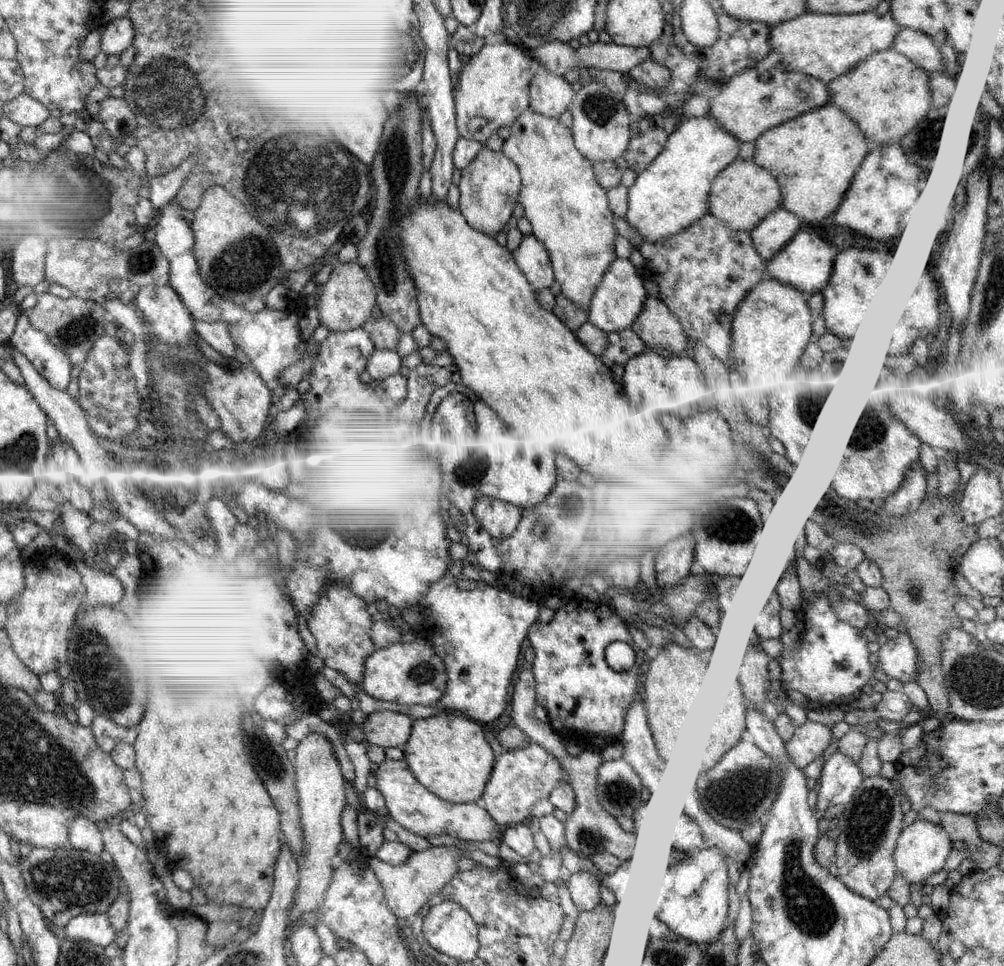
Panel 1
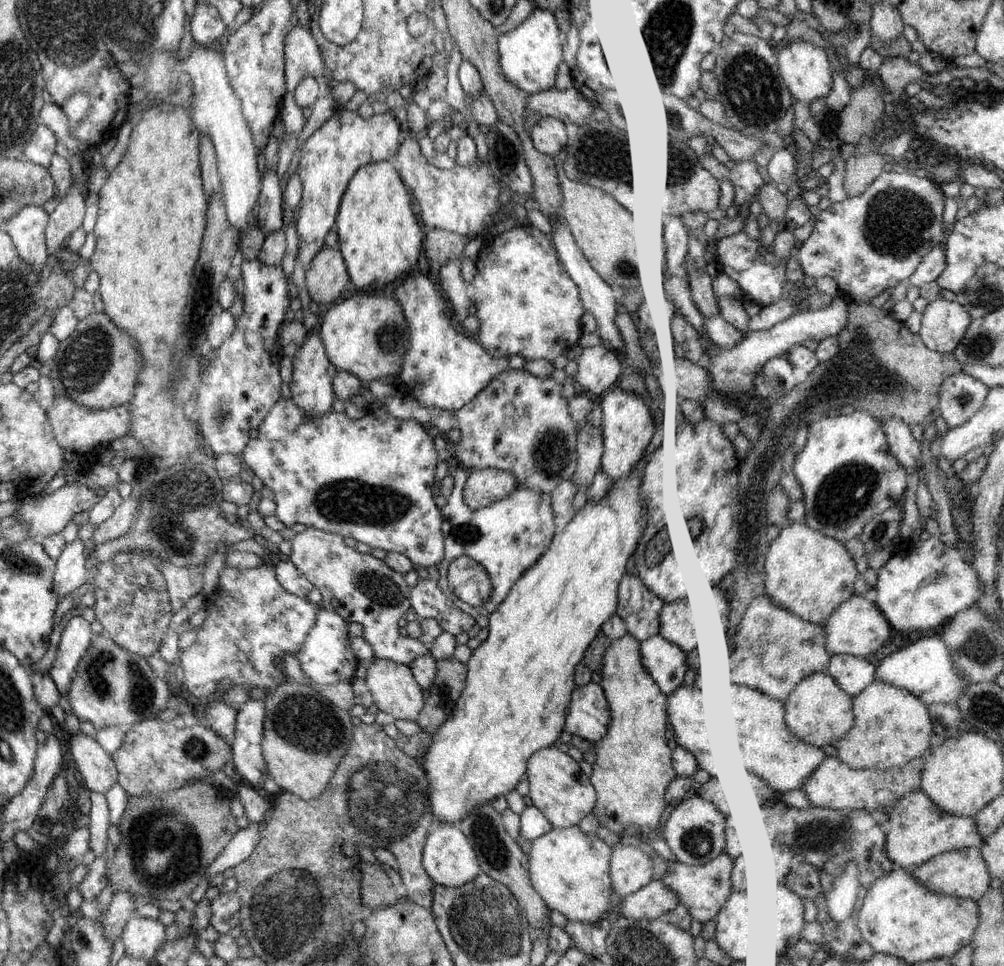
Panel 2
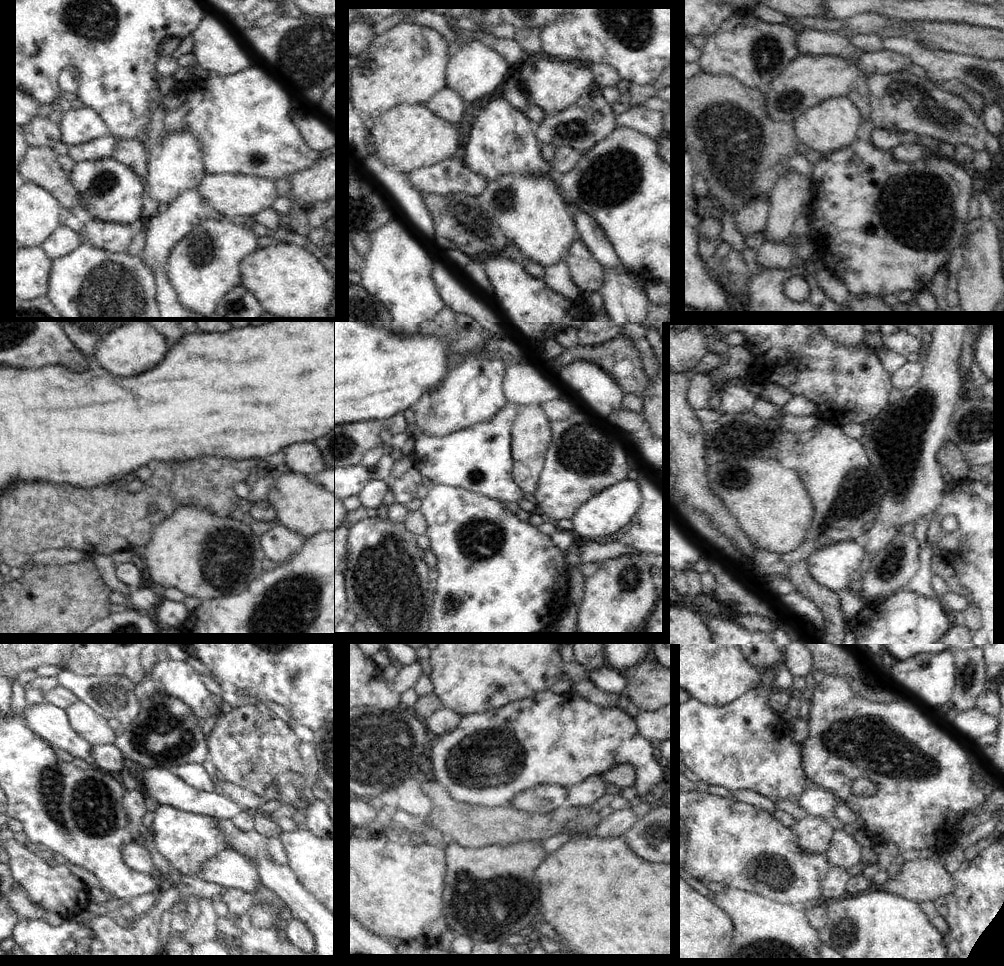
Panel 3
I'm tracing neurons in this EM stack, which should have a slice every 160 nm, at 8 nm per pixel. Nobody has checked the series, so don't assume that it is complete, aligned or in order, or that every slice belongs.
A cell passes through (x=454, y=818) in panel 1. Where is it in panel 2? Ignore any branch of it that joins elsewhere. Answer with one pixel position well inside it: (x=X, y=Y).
(x=326, y=165)

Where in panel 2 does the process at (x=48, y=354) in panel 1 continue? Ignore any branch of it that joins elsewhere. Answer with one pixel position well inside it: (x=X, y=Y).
(x=78, y=634)

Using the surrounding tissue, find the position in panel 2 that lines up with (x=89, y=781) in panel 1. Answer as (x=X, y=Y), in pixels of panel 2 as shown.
(x=49, y=283)

